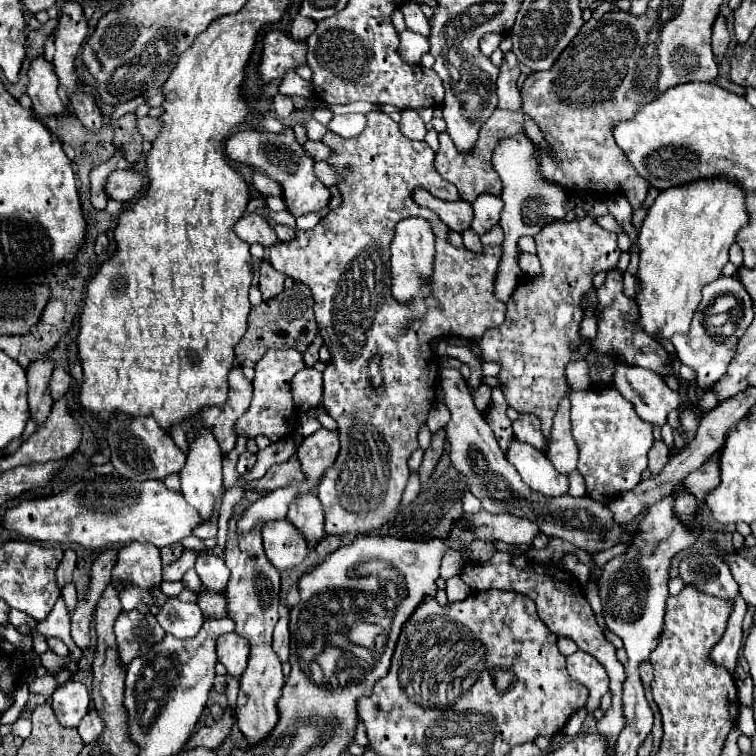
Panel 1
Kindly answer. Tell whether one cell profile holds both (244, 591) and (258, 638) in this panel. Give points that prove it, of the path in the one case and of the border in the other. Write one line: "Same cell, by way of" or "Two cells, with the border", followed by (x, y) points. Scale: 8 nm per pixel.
Same cell, by way of (258, 622), (255, 638)

